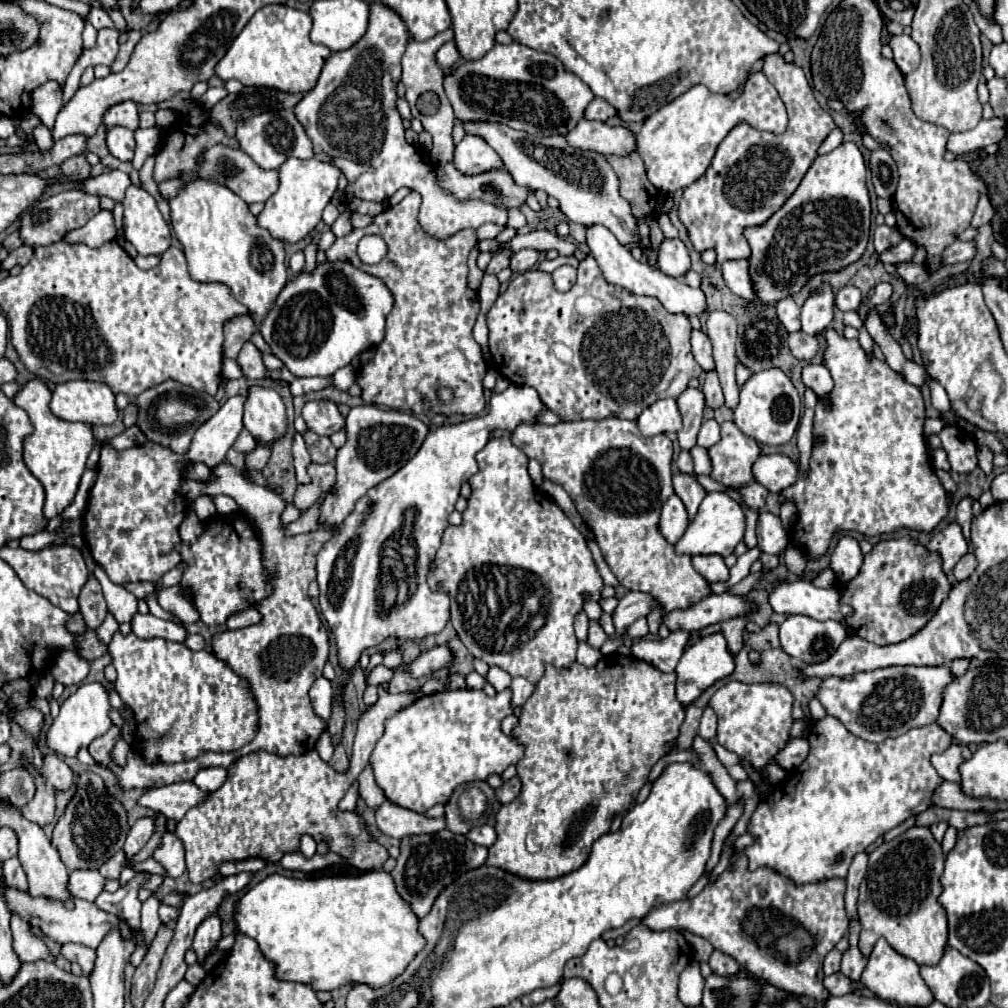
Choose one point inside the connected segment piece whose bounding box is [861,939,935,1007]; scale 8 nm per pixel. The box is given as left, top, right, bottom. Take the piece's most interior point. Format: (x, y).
(891, 976)

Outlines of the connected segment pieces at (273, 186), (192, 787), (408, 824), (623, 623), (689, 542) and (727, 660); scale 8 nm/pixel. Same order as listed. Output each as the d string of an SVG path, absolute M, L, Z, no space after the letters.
M217 143L217 147L209 147L205 155L201 155L201 171L197 171L201 179L213 179L213 183L225 183L235 195L239 195L245 203L257 203L269 199L273 191L277 191L277 171L265 171L253 163L253 159L241 149L225 147Z
M171 783L163 787L149 789L141 799L139 805L151 807L157 813L163 813L167 819L179 821L191 807L203 803L209 793L201 791L195 783Z
M383 801L375 809L375 821L381 833L389 837L403 839L407 835L423 835L423 833L437 833L445 829L445 817L439 819L427 819L425 815L419 815L411 809L397 807L391 801Z
M629 591L623 599L619 599L619 605L613 611L613 625L615 625L615 637L607 637L607 641L601 647L603 655L611 655L615 653L623 643L625 643L625 633L629 629L629 625L639 619L645 617L651 609L655 607L655 601L651 599L651 595L647 593L637 593L637 591Z
M707 493L701 501L697 515L685 529L683 537L677 541L675 551L679 555L721 555L729 557L735 545L743 539L745 533L745 513L737 501L733 501L727 493Z
M715 633L715 635L709 635L709 637L699 639L695 645L691 645L691 647L683 653L683 657L681 657L681 661L679 661L677 669L675 669L675 673L677 673L677 701L679 701L683 707L691 705L693 701L699 699L699 695L701 695L707 687L711 687L715 681L725 679L727 675L731 675L733 669L735 669L733 655L729 653L727 643L725 643L725 639L723 639L721 633Z

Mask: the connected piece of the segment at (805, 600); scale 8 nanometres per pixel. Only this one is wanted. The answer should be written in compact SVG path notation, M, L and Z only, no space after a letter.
M793 581L793 583L781 583L771 595L769 603L775 613L785 615L807 615L817 621L833 619L843 623L849 615L853 615L851 607L845 607L841 603L841 591L835 587L821 589L815 587L811 581Z

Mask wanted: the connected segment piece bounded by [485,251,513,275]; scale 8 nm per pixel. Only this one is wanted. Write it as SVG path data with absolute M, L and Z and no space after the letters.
M503 251L503 253L499 253L499 255L495 255L493 259L491 259L491 263L487 265L487 269L485 269L485 273L493 273L493 275L497 275L499 271L503 271L507 265L509 265L509 259L511 259L511 251Z

